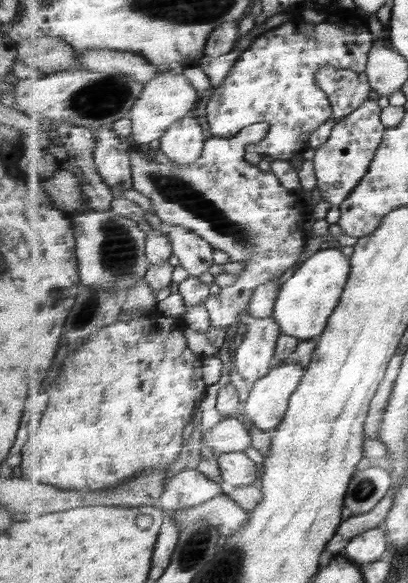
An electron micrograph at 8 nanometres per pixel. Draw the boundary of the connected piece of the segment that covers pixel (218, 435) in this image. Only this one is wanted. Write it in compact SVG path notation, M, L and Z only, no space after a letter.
M224 417L212 431L205 434L201 445L208 445L216 455L246 451L254 445L254 437L248 432L248 427L237 417Z

